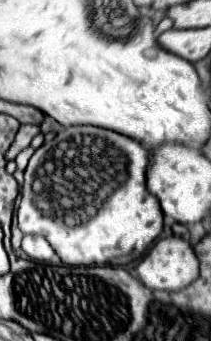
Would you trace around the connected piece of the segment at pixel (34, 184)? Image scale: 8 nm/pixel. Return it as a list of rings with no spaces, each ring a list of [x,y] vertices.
[[[92,125],[66,127],[46,139],[28,161],[20,189],[20,205],[16,209],[18,227],[22,233],[46,237],[64,265],[90,267],[130,263],[142,257],[162,231],[162,209],[158,199],[146,189],[148,165],[150,151],[126,135]]]

